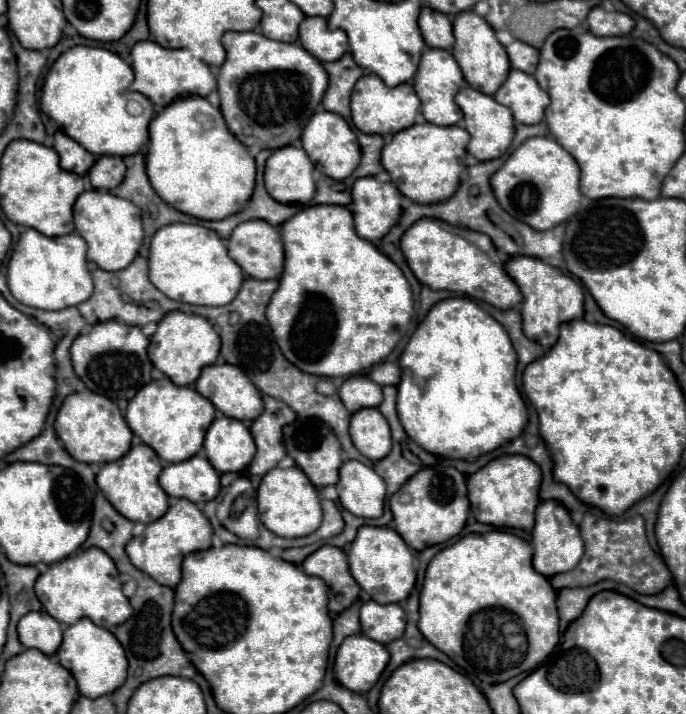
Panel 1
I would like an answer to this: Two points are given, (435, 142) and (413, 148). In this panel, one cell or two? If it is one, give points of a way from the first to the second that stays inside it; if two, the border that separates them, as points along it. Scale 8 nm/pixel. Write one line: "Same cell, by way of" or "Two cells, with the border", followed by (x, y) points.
Same cell, by way of (424, 146)

